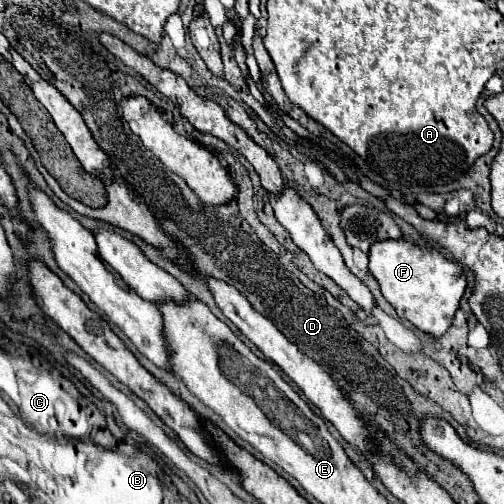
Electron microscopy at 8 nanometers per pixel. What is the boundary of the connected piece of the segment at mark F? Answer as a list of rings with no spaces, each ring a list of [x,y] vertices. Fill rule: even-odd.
[[[387,239],[373,243],[369,249],[369,273],[379,281],[383,297],[395,307],[397,315],[433,337],[441,337],[451,327],[453,315],[459,309],[459,301],[467,289],[467,275],[459,263],[447,259],[435,247],[421,247],[407,239]]]

